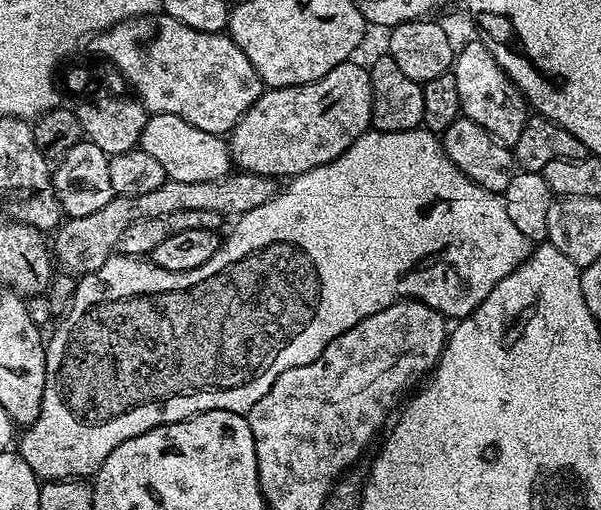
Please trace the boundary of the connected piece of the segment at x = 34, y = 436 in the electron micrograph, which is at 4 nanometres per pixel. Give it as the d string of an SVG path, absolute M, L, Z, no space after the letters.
M368 128L361 137L353 140L353 144L344 154L337 156L329 164L318 166L304 174L295 175L286 185L287 187L285 187L284 190L282 187L267 203L261 204L260 207L253 208L252 211L238 215L236 222L239 223L236 224L235 231L233 231L228 238L225 238L225 241L220 245L219 250L213 257L205 260L205 264L201 264L201 268L193 268L189 272L169 272L165 268L156 266L155 263L150 260L140 260L135 256L112 256L108 258L105 264L101 264L101 268L97 268L91 274L84 274L78 279L75 295L72 296L65 317L59 322L61 324L56 328L55 335L53 335L52 338L50 335L45 342L47 371L45 372L45 392L41 400L41 412L37 416L34 424L26 427L26 429L22 431L21 437L17 442L18 454L25 460L25 464L29 464L29 468L33 468L33 472L39 479L86 479L88 476L94 475L95 471L99 469L99 466L105 460L105 456L109 456L109 452L113 452L113 448L117 448L117 444L121 444L125 440L133 440L133 436L141 436L141 432L149 432L158 426L192 418L194 414L209 412L210 410L228 410L229 412L246 415L247 411L253 408L253 404L257 404L257 400L261 400L261 396L265 396L265 392L269 392L269 388L273 388L273 384L277 380L277 376L281 376L281 372L289 372L289 368L301 368L310 362L320 361L325 352L325 348L334 338L341 336L345 332L349 332L349 328L353 328L361 320L365 320L369 316L373 316L377 312L389 308L396 300L424 302L426 306L433 308L448 320L467 318L481 304L481 300L485 300L485 296L489 296L489 292L493 292L493 288L497 288L497 284L501 284L501 280L505 280L505 276L509 276L509 272L517 269L517 267L531 255L533 249L532 242L525 236L521 236L521 231L513 225L513 220L509 220L509 212L505 212L503 195L489 192L485 188L478 186L473 180L469 180L469 176L465 176L465 172L461 172L461 168L457 168L457 164L453 164L453 160L449 160L449 156L443 151L442 141L426 128L410 130L409 132L381 132L374 128Z

